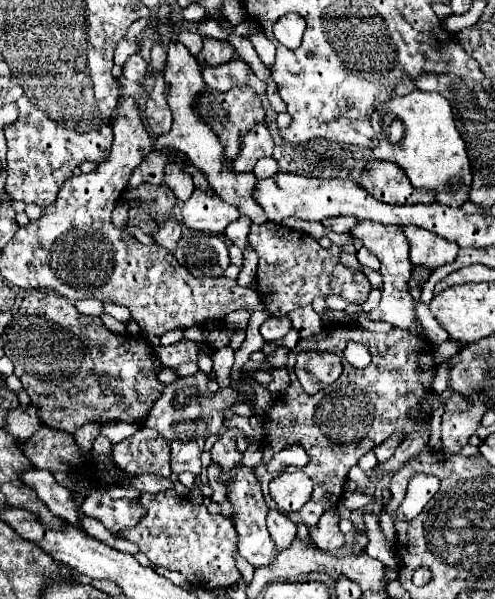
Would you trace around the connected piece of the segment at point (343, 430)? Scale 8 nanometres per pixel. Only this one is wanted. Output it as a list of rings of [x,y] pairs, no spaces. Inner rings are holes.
[[[336,324],[314,336],[314,348],[342,356],[348,340],[358,340],[368,346],[372,362],[366,368],[356,368],[354,372],[344,370],[336,384],[328,386],[324,392],[308,396],[294,376],[294,358],[290,358],[286,364],[290,372],[290,386],[280,396],[280,406],[272,406],[262,420],[266,446],[264,462],[288,444],[300,444],[310,456],[310,464],[304,472],[314,480],[314,494],[308,504],[304,504],[296,514],[290,514],[294,522],[302,522],[308,528],[312,528],[328,508],[338,506],[350,466],[358,464],[368,450],[382,444],[392,432],[404,430],[410,434],[420,428],[420,422],[408,418],[406,412],[410,408],[422,408],[426,396],[432,392],[434,348],[428,340],[400,328],[394,328],[388,334],[376,334],[360,326],[346,328]]]

